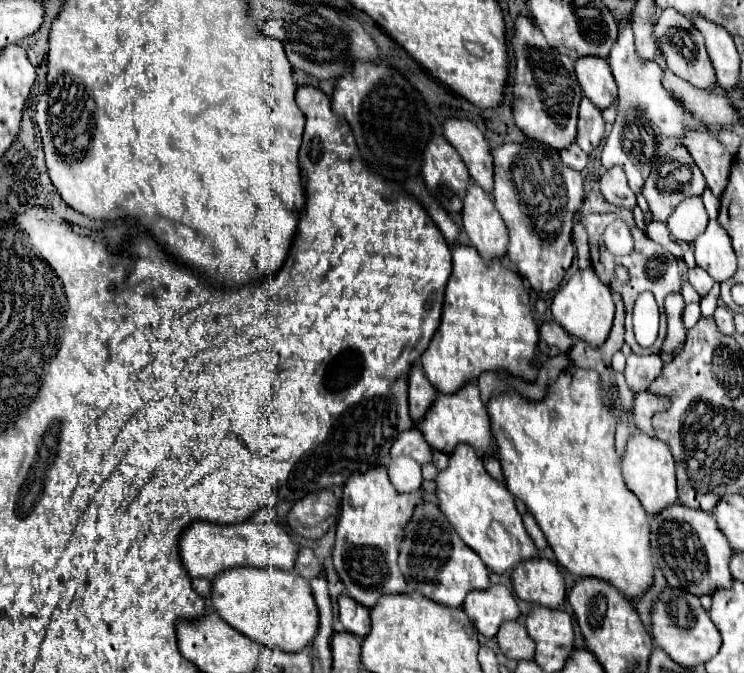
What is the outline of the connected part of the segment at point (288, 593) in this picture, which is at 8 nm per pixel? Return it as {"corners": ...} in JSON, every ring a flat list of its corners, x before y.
{"corners":[[243,566,225,570,213,580,211,600,227,624,259,644,285,652,301,652,313,642,319,628,319,610,313,600,311,584,297,574,293,576,277,568]]}

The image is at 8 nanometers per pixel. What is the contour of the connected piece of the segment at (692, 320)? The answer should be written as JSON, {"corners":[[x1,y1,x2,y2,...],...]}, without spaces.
{"corners":[[687,304,687,306,685,306,685,314,683,314,685,328,693,328,693,324,697,324,697,320,699,320,699,318,701,318,699,304]]}

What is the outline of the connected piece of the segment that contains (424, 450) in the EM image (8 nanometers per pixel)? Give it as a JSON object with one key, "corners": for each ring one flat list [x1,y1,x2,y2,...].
{"corners":[[417,428,403,432,393,448,391,448,391,456,411,456,413,460,417,460,421,466,433,462,431,460,431,446,425,442,425,436,421,436,421,432,417,432]]}

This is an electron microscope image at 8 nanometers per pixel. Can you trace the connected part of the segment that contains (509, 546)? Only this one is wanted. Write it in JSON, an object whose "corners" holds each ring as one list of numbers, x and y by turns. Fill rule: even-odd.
{"corners":[[459,444,449,456,449,466,437,476,439,508,457,530,459,538,479,554,487,568,495,574,509,574,519,562,539,558,539,550,529,538,521,514,515,508,513,494,495,478,491,478,483,466,483,460,471,446]]}

